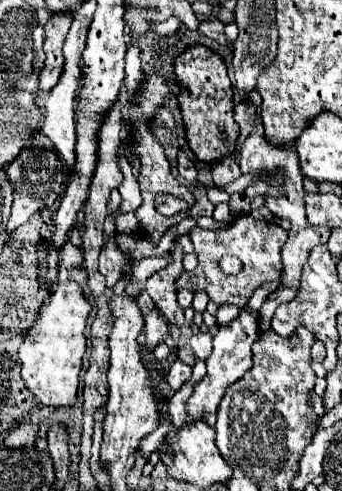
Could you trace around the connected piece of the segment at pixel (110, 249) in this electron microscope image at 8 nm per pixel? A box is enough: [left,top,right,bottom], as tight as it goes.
[100,231,124,287]

